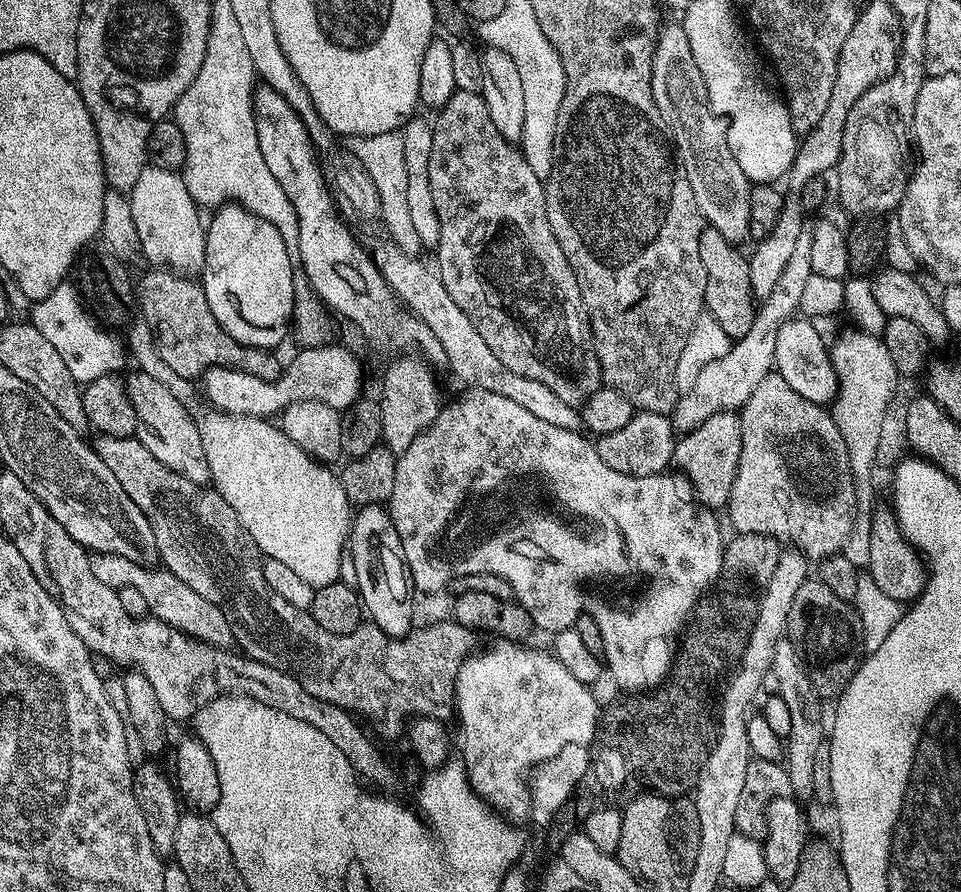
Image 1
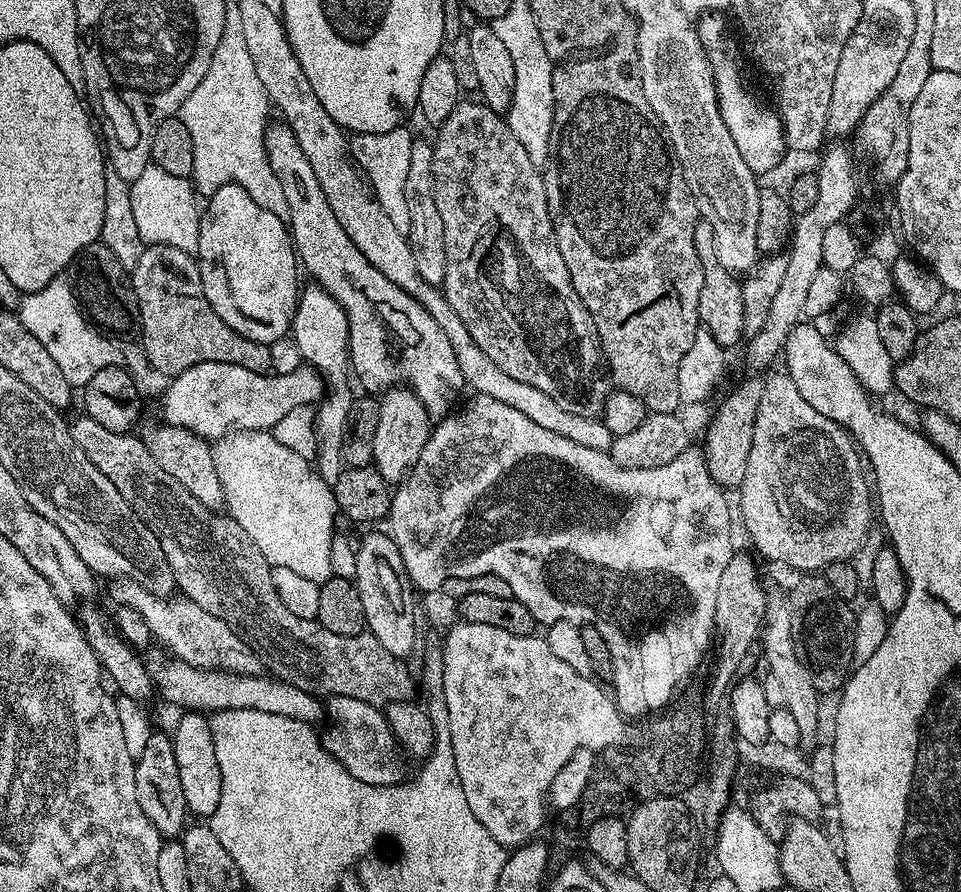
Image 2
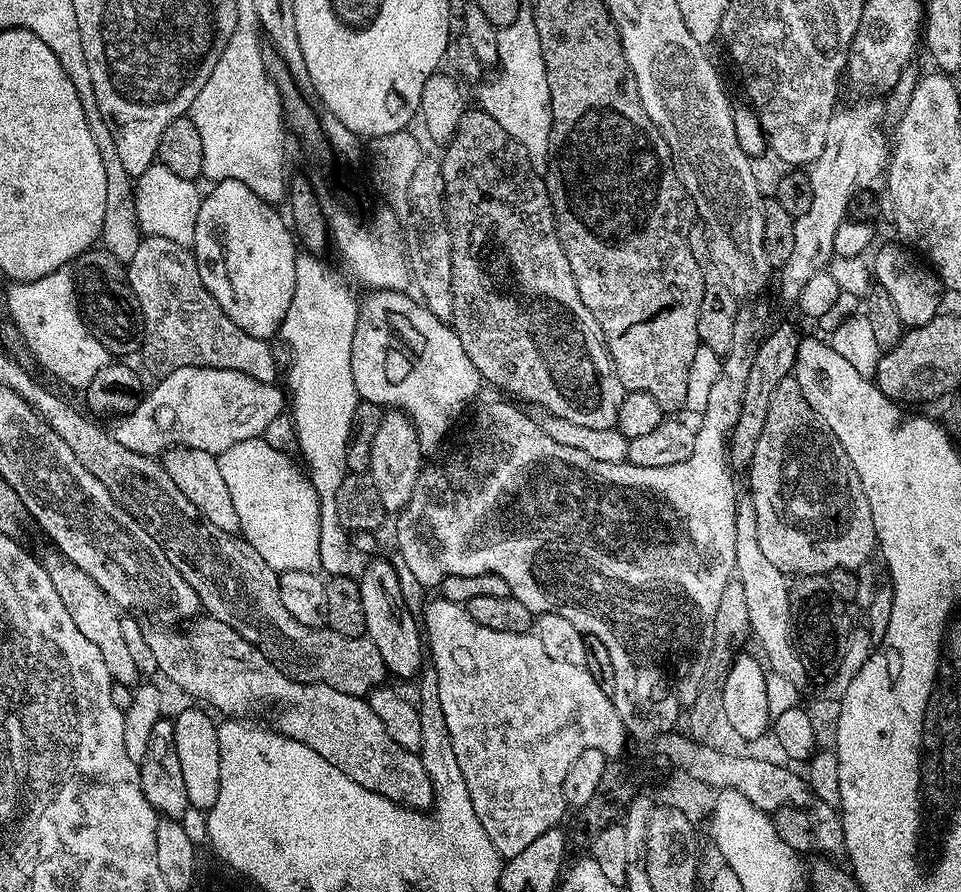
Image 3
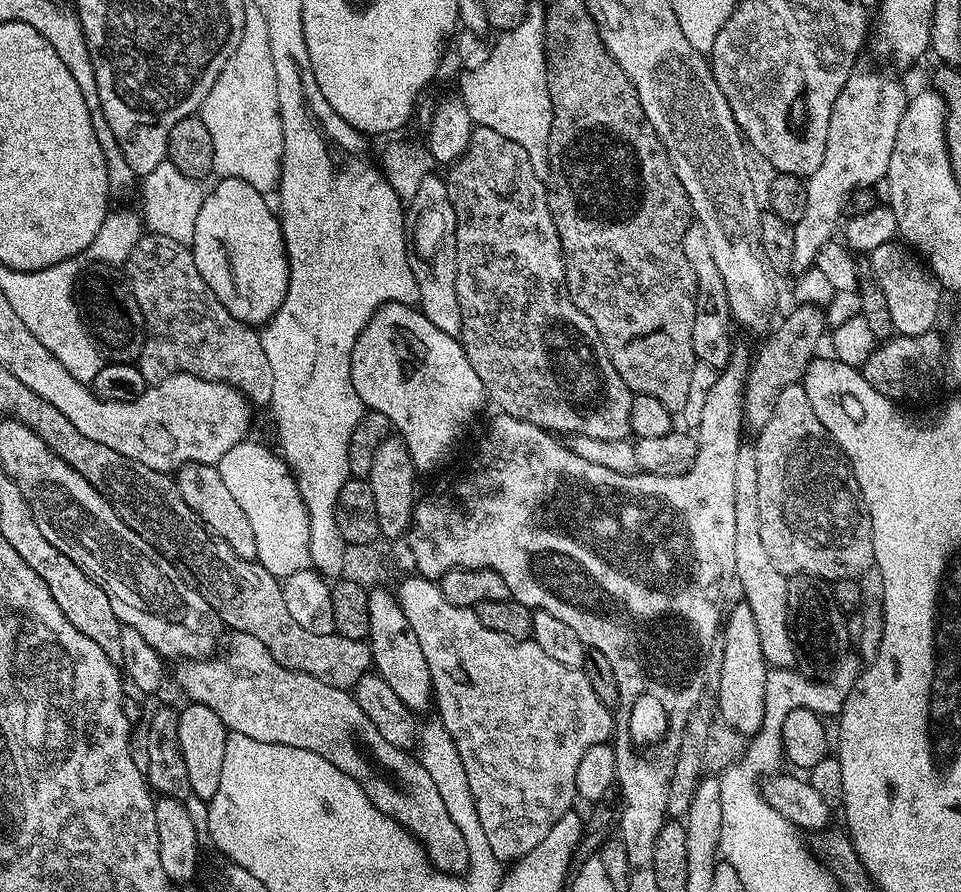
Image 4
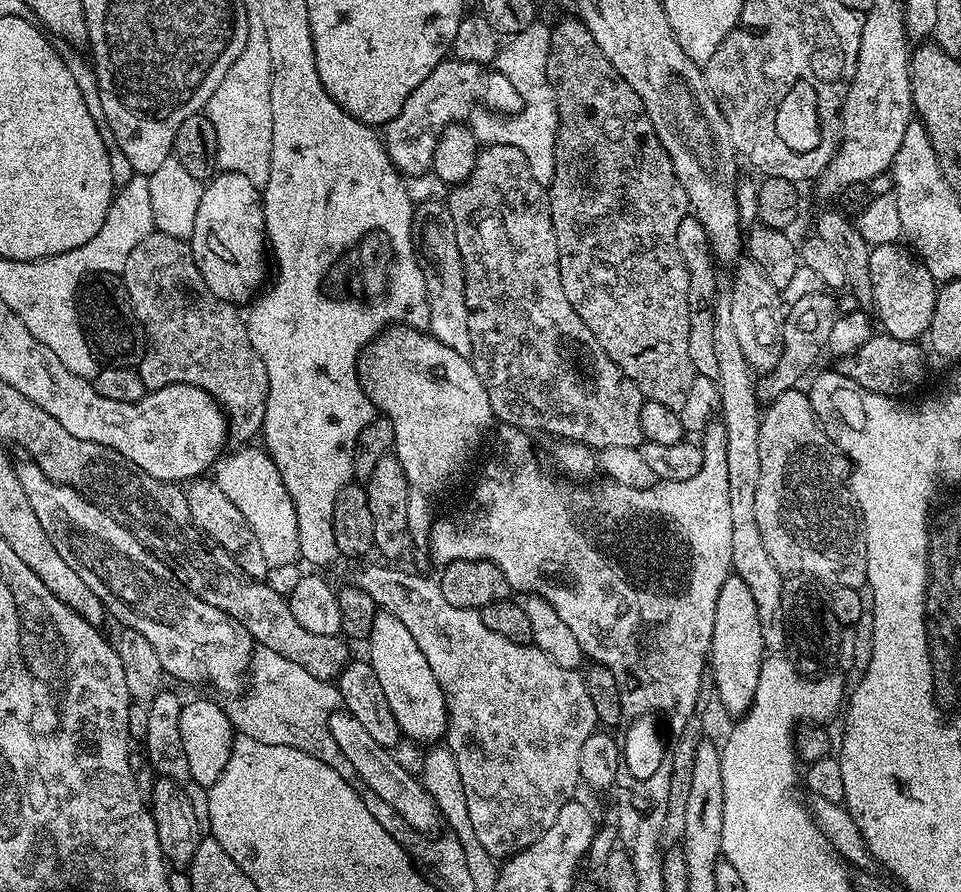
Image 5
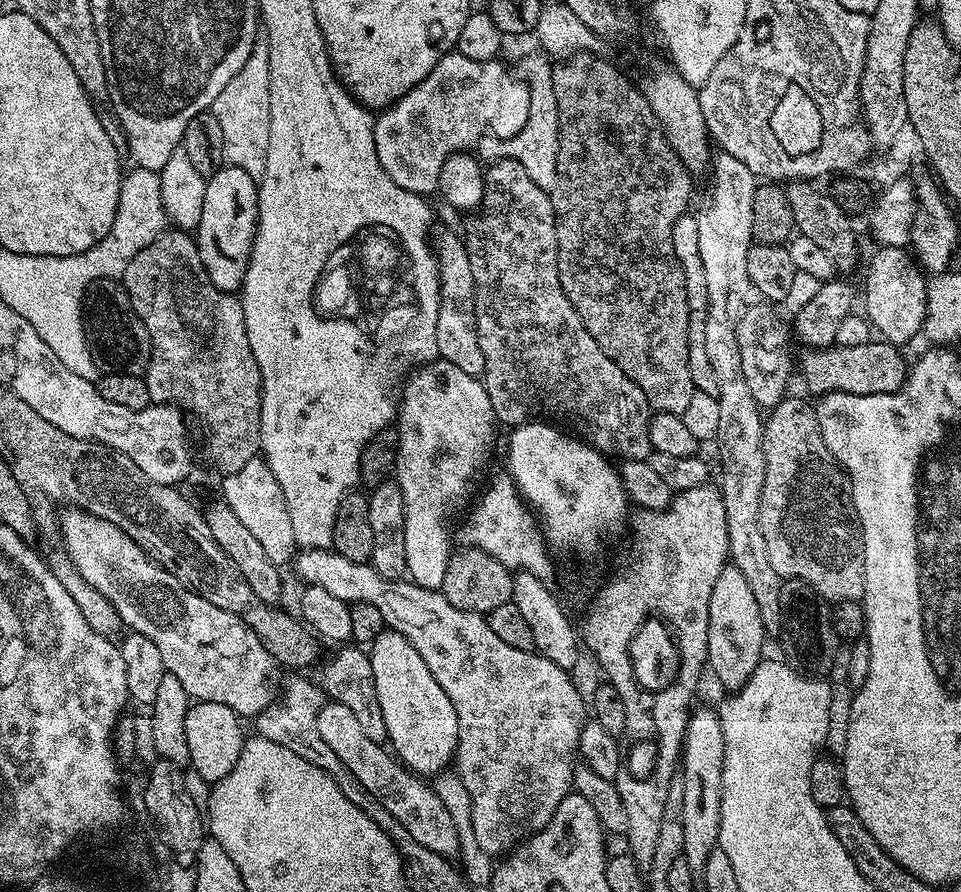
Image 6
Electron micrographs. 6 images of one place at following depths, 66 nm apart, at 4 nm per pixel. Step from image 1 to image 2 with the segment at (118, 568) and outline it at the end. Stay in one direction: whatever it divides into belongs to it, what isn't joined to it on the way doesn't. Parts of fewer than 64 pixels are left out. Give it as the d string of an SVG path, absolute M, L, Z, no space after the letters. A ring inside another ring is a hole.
M133 580L121 583L117 590L117 601L129 604L138 610L142 618L146 618L146 626L152 631L152 640L167 655L199 668L219 668L222 672L236 672L239 676L255 676L261 671L262 665L256 652L222 618L214 618L210 610L202 610L198 602L186 598L183 594L171 598L156 596ZM176 596L176 597L175 597ZM173 599L173 600L172 600Z

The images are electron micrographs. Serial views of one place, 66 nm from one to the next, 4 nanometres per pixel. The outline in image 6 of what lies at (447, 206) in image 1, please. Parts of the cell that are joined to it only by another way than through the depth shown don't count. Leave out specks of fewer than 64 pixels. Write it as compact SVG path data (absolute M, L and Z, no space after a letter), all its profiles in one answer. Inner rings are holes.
M496 158L492 165L487 165L484 173L485 192L478 211L473 215L473 220L468 224L468 233L463 233L464 248L470 254L470 270L474 274L474 306L476 307L476 329L478 330L478 346L482 350L484 359L484 374L482 383L486 394L490 398L490 406L494 406L494 414L501 425L515 426L533 418L547 418L565 429L571 430L585 444L591 444L593 448L603 452L609 458L626 460L648 460L652 451L652 435L650 434L650 422L652 412L648 407L646 394L636 383L621 370L617 364L606 354L602 354L602 346L590 338L590 330L582 326L582 318L578 318L578 310L570 306L570 298L566 298L566 290L562 290L562 282L558 278L558 234L556 233L556 215L552 205L551 195L538 182L530 179L522 162Z

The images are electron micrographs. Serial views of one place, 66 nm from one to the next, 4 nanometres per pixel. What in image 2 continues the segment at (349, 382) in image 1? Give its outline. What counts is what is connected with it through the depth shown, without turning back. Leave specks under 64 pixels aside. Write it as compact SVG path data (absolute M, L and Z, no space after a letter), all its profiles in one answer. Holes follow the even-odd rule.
M198 362L171 377L172 385L164 392L163 423L185 428L212 442L237 428L270 430L275 424L282 422L282 418L286 418L290 410L298 410L298 406L303 404L315 405L325 395L325 378L311 366L299 367L292 368L289 372L277 371L275 374L269 374L246 370L246 366L234 366L230 362Z

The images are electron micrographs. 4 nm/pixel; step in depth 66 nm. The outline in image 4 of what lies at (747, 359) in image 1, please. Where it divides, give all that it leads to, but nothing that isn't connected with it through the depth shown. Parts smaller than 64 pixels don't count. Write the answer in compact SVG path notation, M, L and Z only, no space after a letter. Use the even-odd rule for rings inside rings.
M857 63L850 78L846 78L842 94L834 98L830 130L826 134L826 154L822 154L822 166L807 177L806 214L794 226L793 269L813 267L818 250L837 235L850 190L879 185L879 180L881 183L888 175L890 154L894 154L894 137L898 135L902 114L906 114L910 92L890 73L864 63Z

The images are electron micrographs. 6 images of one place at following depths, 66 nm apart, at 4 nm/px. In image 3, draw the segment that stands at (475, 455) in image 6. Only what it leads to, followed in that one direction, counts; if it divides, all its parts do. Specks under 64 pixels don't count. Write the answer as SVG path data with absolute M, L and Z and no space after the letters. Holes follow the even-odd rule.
M372 290L367 293L368 297L359 301L360 309L358 310L358 320L354 326L354 342L352 343L352 357L350 358L350 374L354 374L354 386L356 394L360 400L365 400L371 404L379 404L385 410L395 410L406 413L414 422L418 442L421 449L436 448L444 440L444 435L452 428L452 423L459 418L464 412L464 407L475 398L480 392L482 377L480 371L470 362L466 350L462 350L462 342L458 338L455 327L449 321L434 318L430 310L415 295L407 296L409 293L404 290Z

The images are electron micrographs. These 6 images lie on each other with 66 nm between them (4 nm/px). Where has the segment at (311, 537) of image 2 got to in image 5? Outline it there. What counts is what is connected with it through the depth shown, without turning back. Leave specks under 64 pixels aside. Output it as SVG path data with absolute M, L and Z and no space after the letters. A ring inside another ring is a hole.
M240 446L227 454L221 455L214 468L214 479L222 494L242 510L250 530L262 546L269 569L284 568L287 564L297 563L300 555L298 542L298 514L294 502L278 474L278 466L268 457L267 451L260 446ZM257 447L257 448L256 448ZM229 455L229 456L228 456ZM216 472L216 473L215 473Z

